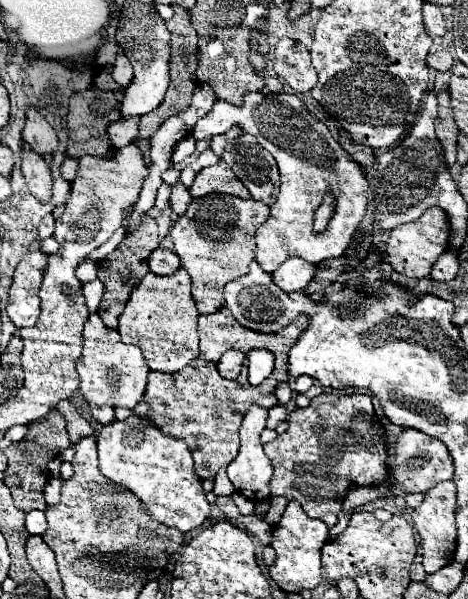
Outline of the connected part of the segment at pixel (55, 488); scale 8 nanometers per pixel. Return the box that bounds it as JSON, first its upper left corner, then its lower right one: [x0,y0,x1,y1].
[44,479,62,508]

